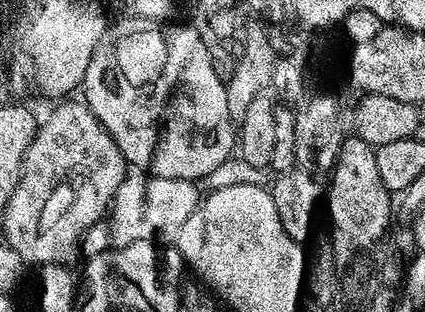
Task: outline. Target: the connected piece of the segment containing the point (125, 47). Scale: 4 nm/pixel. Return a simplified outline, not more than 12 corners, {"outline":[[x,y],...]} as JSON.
{"outline":[[124,17],[83,104],[150,177],[203,182],[238,125],[209,42]]}

